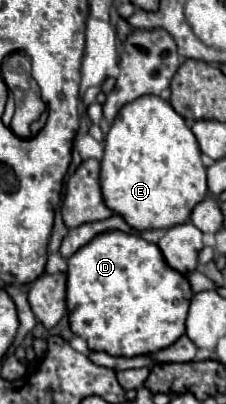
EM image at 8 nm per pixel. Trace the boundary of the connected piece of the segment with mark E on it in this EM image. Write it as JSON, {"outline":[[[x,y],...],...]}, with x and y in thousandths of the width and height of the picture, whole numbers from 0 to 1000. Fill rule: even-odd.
{"outline":[[[642,235],[527,275],[465,344],[447,473],[465,507],[606,572],[827,552],[854,512],[916,488],[907,408],[872,344],[739,250]]]}

